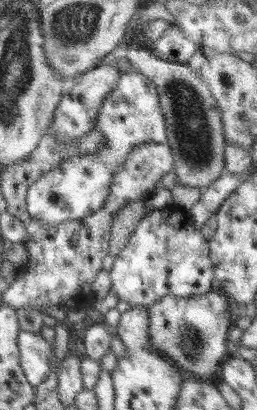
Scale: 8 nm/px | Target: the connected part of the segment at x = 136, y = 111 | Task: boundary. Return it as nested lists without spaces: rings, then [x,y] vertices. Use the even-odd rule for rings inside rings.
[[[130,69],[127,72],[120,72],[120,79],[118,80],[117,86],[105,97],[103,104],[97,111],[94,120],[94,129],[101,131],[102,135],[106,138],[106,142],[104,142],[104,146],[102,146],[101,150],[98,150],[98,152],[94,152],[94,154],[80,154],[80,156],[76,156],[72,153],[66,154],[66,157],[62,164],[60,164],[57,168],[54,168],[51,172],[46,172],[44,176],[35,181],[35,184],[32,184],[31,188],[27,189],[26,209],[32,217],[41,219],[45,222],[57,224],[66,220],[80,219],[83,218],[83,216],[87,216],[88,214],[95,212],[97,209],[100,209],[102,207],[104,200],[107,199],[107,196],[109,196],[113,175],[116,173],[116,170],[119,167],[124,165],[126,156],[129,154],[129,152],[133,150],[133,148],[135,148],[138,144],[143,143],[167,143],[165,119],[163,116],[163,111],[161,110],[159,93],[156,89],[155,83],[151,82],[151,79],[147,78],[147,76],[145,76],[144,74],[141,74],[140,72],[137,72],[133,69]]]

